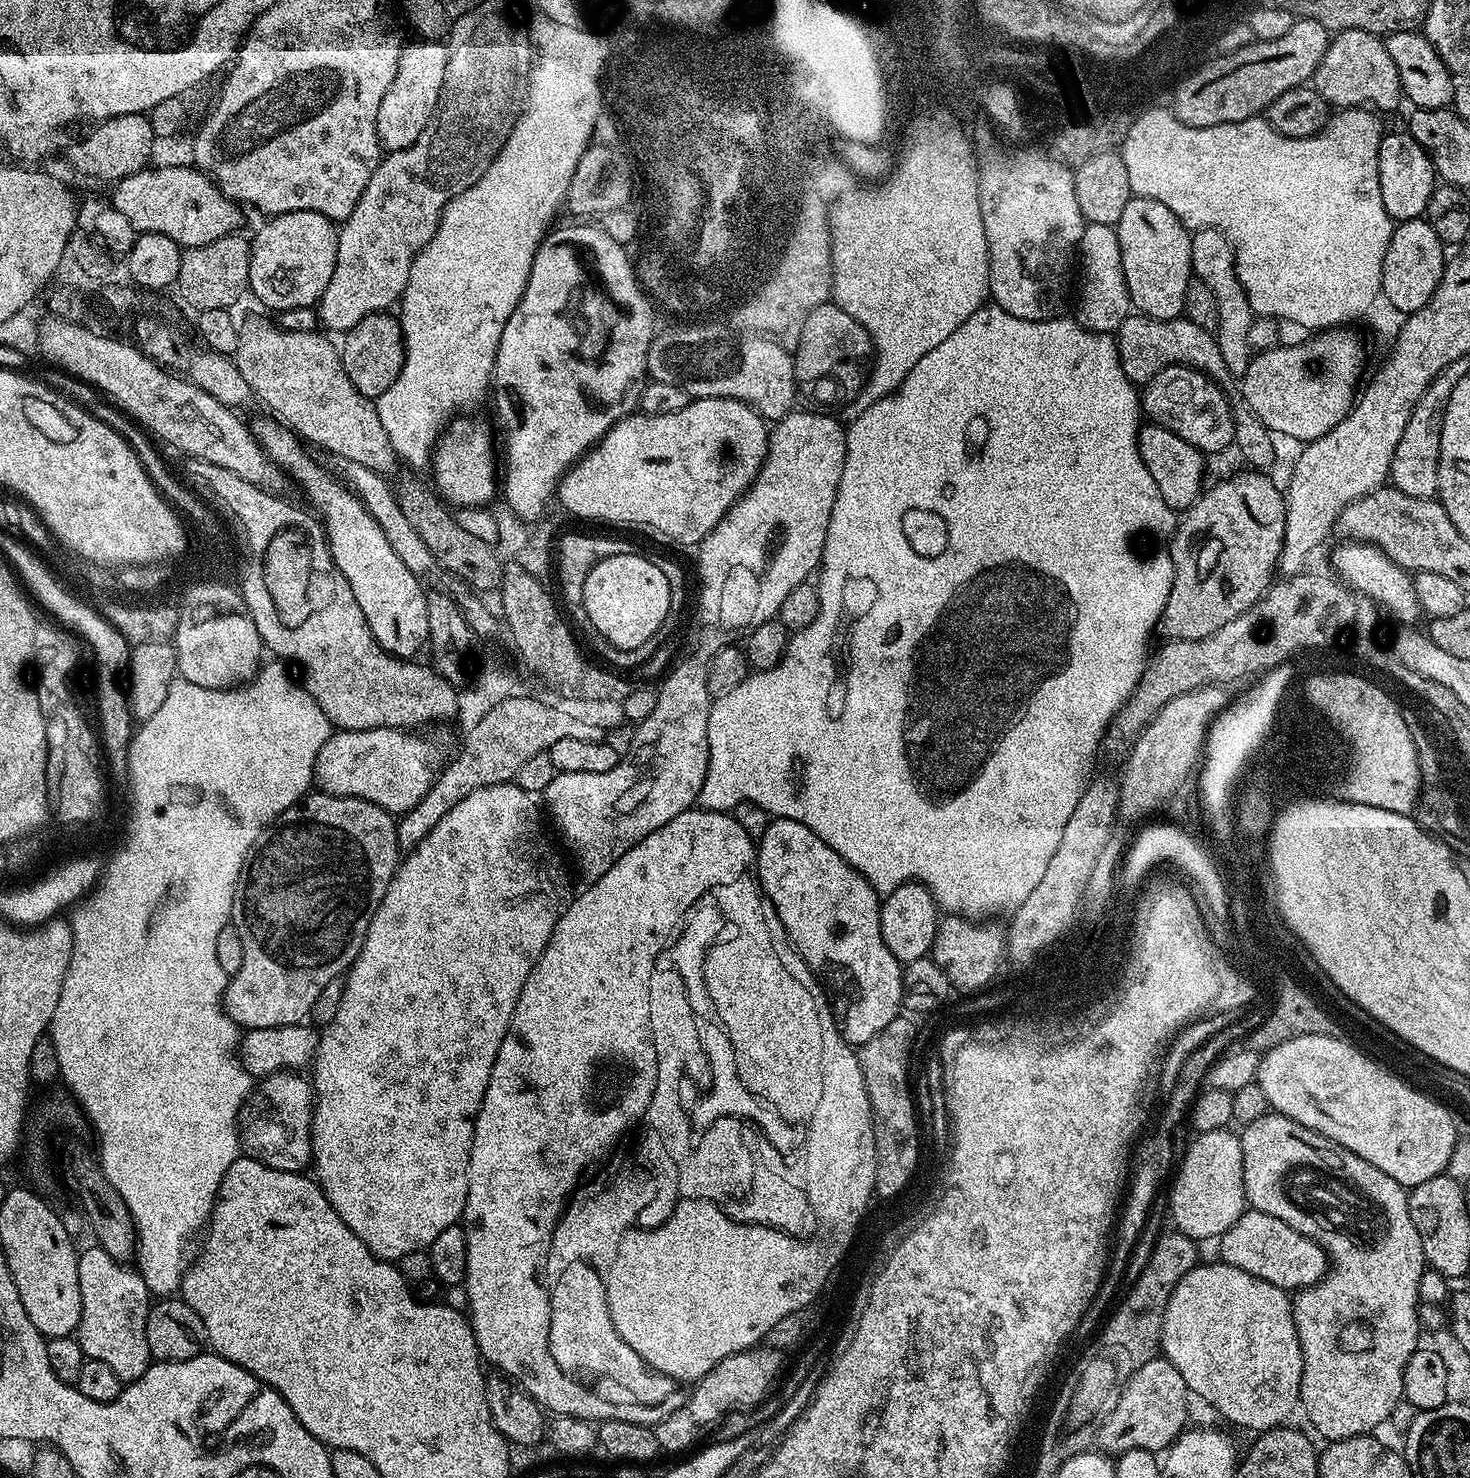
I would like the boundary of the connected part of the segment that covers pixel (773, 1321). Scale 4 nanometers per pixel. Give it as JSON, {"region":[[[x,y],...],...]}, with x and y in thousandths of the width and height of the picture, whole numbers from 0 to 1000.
{"region":[[[471,811],[469,813],[464,813],[463,819],[464,827],[461,827],[463,823],[460,823],[460,825],[454,828],[454,831],[449,831],[449,834],[444,834],[444,836],[427,836],[427,839],[424,839],[424,844],[420,844],[422,855],[416,858],[416,871],[414,873],[414,881],[415,892],[417,892],[419,901],[433,914],[439,924],[446,928],[455,931],[457,934],[473,935],[477,934],[486,923],[491,922],[491,919],[516,910],[522,905],[522,901],[529,897],[529,894],[532,894],[532,892],[546,887],[547,880],[550,880],[550,877],[555,877],[552,874],[552,866],[555,866],[555,861],[552,861],[552,858],[547,858],[547,850],[544,850],[544,844],[541,844],[541,842],[536,842],[533,836],[528,836],[527,834],[505,831],[501,838],[498,838],[501,839],[495,839],[498,831],[492,823],[490,823],[486,817],[484,817],[480,811]]]}

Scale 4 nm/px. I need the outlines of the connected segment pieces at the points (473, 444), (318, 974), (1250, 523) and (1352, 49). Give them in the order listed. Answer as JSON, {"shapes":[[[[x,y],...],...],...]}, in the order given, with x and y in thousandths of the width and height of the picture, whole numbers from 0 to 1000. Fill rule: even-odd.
{"shapes":[[[[312,284],[305,286],[297,297],[293,312],[293,327],[300,338],[310,341],[311,344],[329,344],[339,336],[339,306],[335,304],[335,290],[333,287],[332,290],[329,284]]],[[[215,535],[201,542],[190,552],[189,554],[181,558],[166,580],[166,588],[163,589],[163,595],[161,598],[161,604],[158,608],[157,627],[162,629],[162,635],[165,635],[166,647],[165,654],[155,664],[155,668],[152,671],[152,685],[161,694],[168,697],[169,696],[188,696],[195,693],[203,693],[213,684],[217,678],[217,673],[222,669],[222,666],[228,660],[232,660],[242,649],[245,641],[248,639],[248,633],[253,623],[254,616],[258,613],[259,608],[263,605],[269,586],[273,581],[273,576],[269,570],[269,558],[267,550],[259,547],[254,543],[241,540],[240,539],[225,539]]],[[[844,319],[814,336],[796,365],[799,394],[788,422],[795,434],[820,432],[857,407],[871,380],[874,338],[867,326],[857,319]]],[[[923,19],[909,22],[905,25],[899,42],[895,45],[894,60],[909,74],[930,73],[937,76],[947,76],[952,68],[954,70],[952,51],[948,45],[948,39],[946,39],[944,29],[934,22]]]]}

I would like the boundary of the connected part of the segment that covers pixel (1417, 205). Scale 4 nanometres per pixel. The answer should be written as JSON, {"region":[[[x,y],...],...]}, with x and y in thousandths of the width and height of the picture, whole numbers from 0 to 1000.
{"region":[[[957,89],[947,89],[945,92],[944,90],[939,94],[937,101],[937,126],[940,130],[940,139],[943,139],[943,145],[948,150],[967,148],[974,135],[977,124],[978,120],[974,108]]]}

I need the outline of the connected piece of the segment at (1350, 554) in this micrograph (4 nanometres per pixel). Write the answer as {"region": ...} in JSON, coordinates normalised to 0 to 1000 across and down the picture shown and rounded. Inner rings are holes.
{"region":[[[912,367],[906,373],[905,386],[920,401],[931,405],[939,415],[941,414],[947,419],[950,419],[952,424],[961,424],[963,419],[967,419],[965,402],[962,399],[962,392],[958,385],[952,384],[944,375],[934,368],[924,367]],[[934,406],[934,407],[933,407]],[[941,413],[941,414],[941,414]]]}

